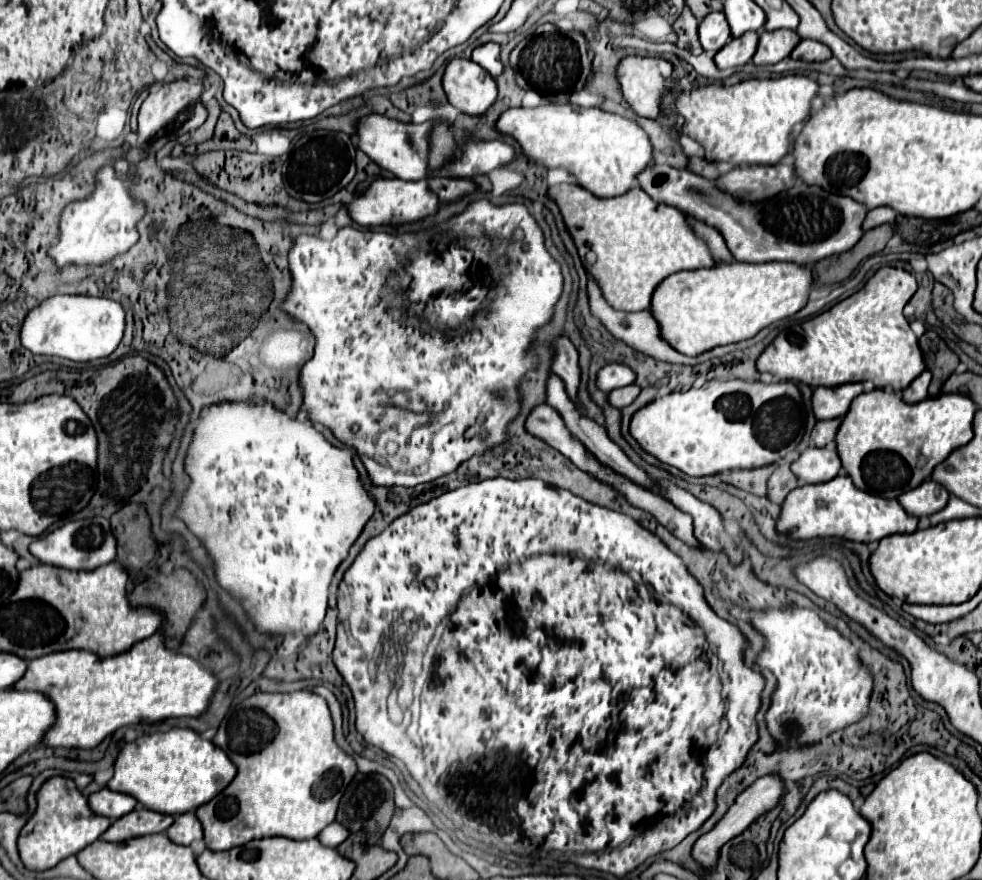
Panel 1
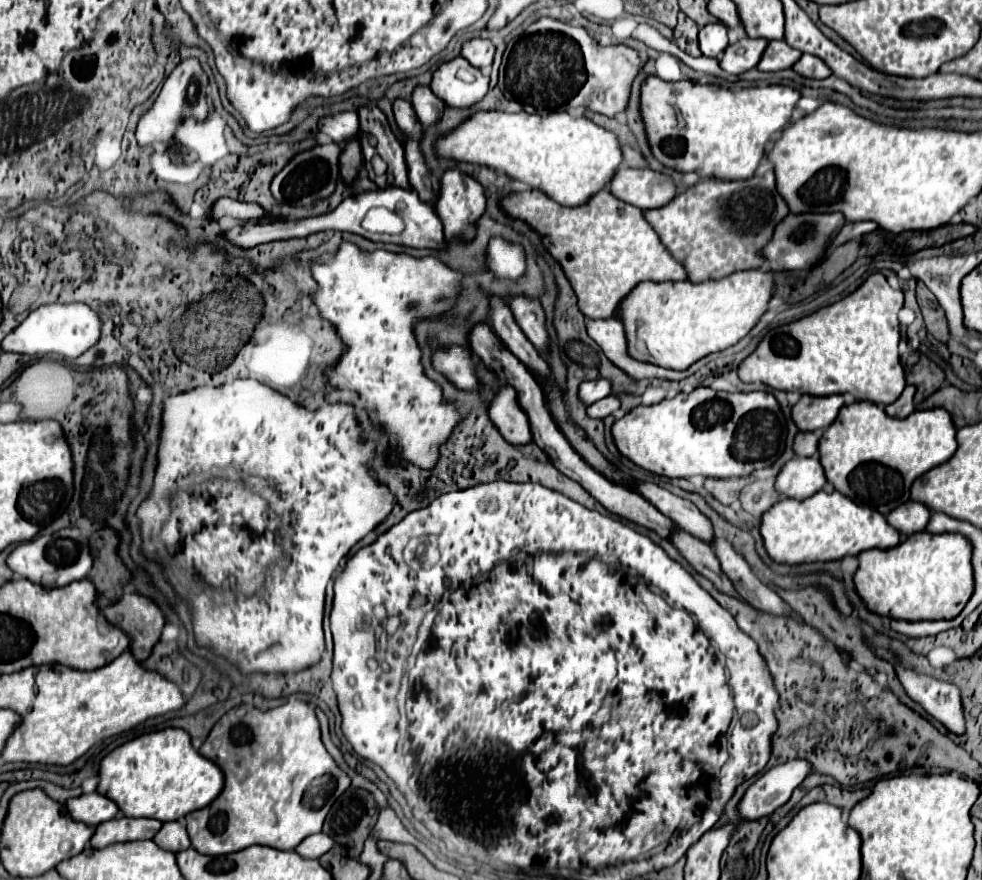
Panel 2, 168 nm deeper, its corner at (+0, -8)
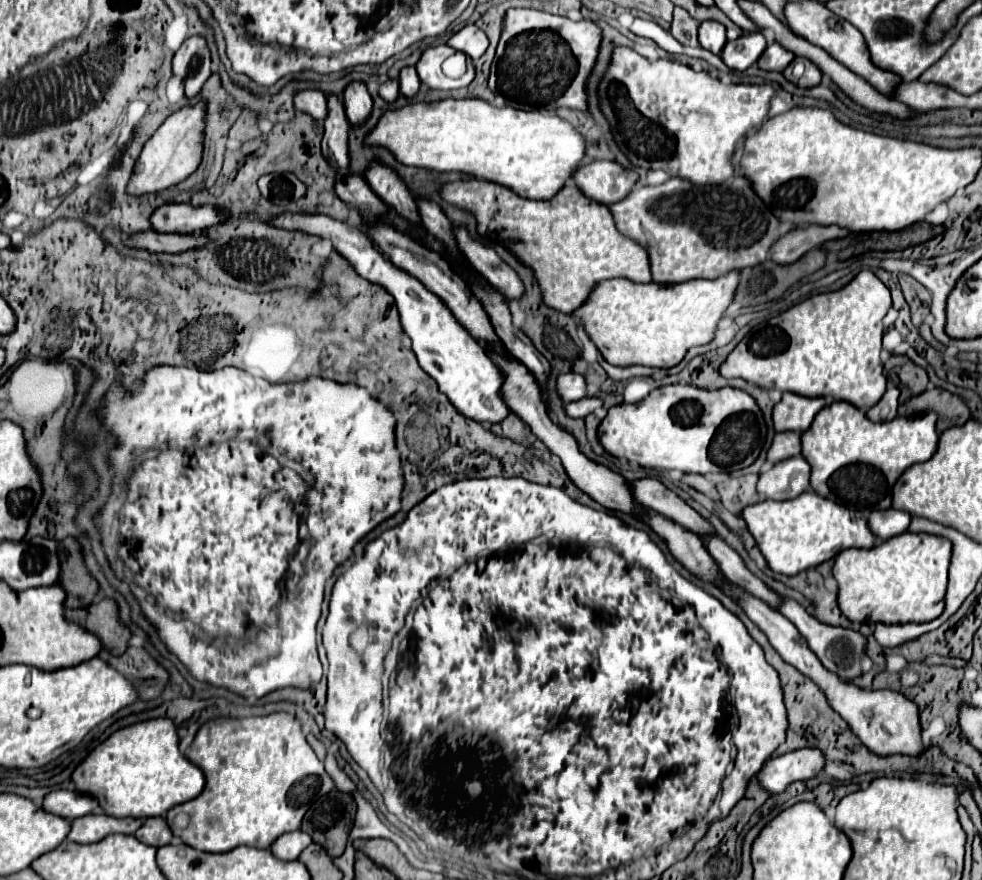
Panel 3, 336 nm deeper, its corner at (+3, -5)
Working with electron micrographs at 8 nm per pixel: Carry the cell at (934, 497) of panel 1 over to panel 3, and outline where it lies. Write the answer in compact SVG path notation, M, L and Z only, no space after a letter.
M895 508L873 510L867 518L867 526L875 534L877 543L879 541L885 542L885 540L905 532L909 522L911 522L911 516L907 512L901 512L901 510L895 510Z

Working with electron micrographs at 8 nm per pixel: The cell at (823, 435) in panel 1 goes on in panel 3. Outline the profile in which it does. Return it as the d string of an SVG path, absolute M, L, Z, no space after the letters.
M781 432L773 436L773 442L767 450L767 460L771 464L799 456L801 454L801 434L799 432Z

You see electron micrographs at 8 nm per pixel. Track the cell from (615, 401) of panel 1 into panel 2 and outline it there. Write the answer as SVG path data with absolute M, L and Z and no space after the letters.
M608 395L600 401L596 401L592 407L588 407L588 415L596 417L596 419L604 419L610 413L614 413L616 409L620 409L620 399L616 395Z

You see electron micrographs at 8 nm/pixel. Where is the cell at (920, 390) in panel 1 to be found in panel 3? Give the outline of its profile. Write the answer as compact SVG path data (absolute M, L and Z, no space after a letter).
M889 386L887 392L883 394L883 398L867 412L867 418L871 422L885 422L885 420L893 420L897 416L897 398L899 398L899 390L895 386Z

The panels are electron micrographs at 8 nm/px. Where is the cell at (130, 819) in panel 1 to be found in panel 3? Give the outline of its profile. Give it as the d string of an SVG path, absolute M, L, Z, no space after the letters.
M87 814L81 818L71 820L71 830L67 834L69 842L77 844L93 844L103 840L109 834L135 834L135 830L141 826L141 820L137 818L115 818L107 814Z

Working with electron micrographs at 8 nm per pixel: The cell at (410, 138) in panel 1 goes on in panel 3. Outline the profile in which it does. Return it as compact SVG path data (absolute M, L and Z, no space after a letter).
M301 90L301 92L295 92L293 104L295 104L295 110L307 112L315 120L319 120L319 122L323 122L325 114L327 114L327 100L325 100L325 94L319 92L319 90Z

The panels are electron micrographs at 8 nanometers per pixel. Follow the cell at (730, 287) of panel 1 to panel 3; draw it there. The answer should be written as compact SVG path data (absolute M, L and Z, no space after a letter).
M737 272L715 280L687 280L679 284L637 284L623 278L597 282L587 300L573 312L599 348L601 356L613 366L651 366L671 368L679 364L691 346L713 340L717 322L733 300Z

